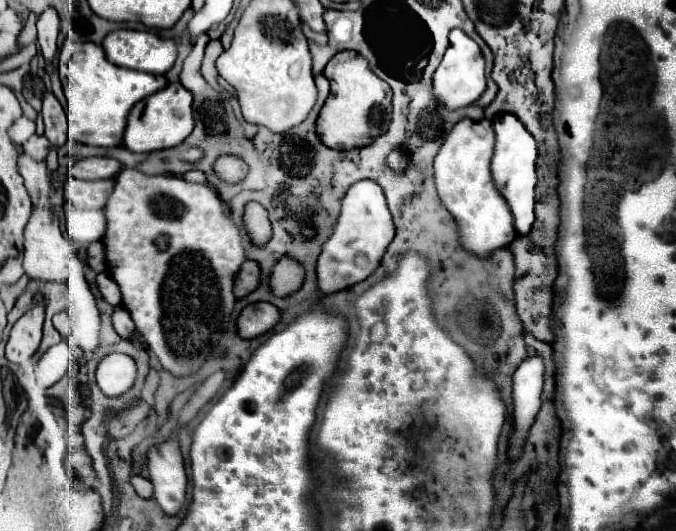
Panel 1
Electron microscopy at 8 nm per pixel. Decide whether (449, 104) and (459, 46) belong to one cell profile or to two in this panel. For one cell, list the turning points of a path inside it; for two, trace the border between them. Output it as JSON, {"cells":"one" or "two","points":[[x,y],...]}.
{"cells":"one","points":[[457,75]]}

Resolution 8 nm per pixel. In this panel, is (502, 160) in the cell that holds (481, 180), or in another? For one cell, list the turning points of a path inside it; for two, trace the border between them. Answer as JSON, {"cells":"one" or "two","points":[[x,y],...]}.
{"cells":"two","points":[[491,119],[495,132],[491,175],[494,186],[506,199],[506,204],[510,207],[517,236]]}

